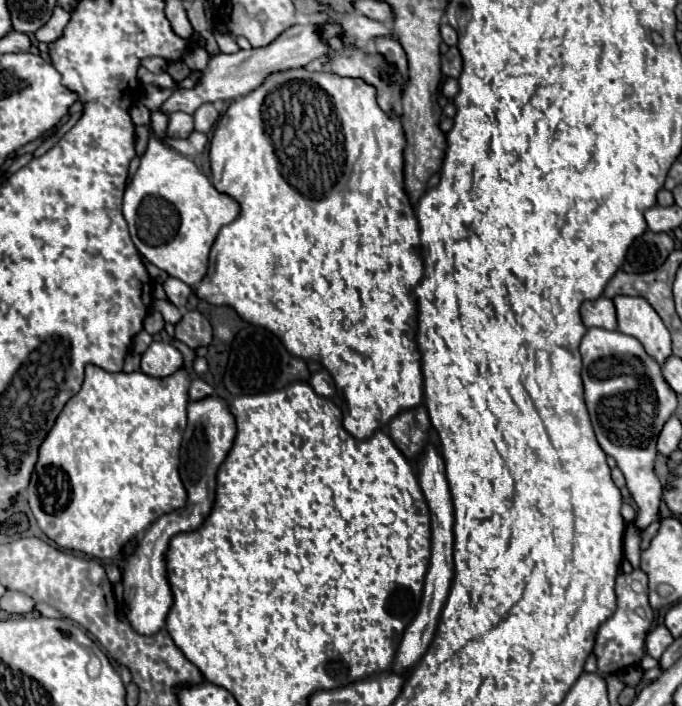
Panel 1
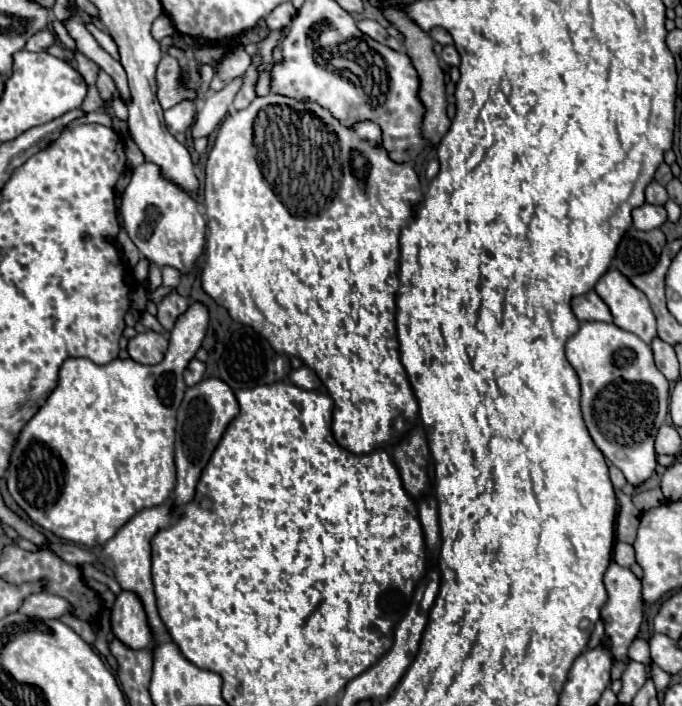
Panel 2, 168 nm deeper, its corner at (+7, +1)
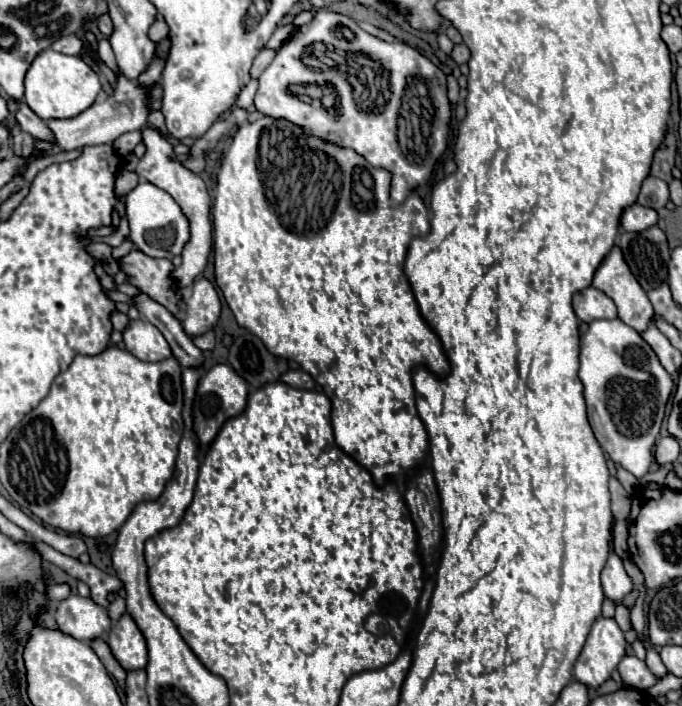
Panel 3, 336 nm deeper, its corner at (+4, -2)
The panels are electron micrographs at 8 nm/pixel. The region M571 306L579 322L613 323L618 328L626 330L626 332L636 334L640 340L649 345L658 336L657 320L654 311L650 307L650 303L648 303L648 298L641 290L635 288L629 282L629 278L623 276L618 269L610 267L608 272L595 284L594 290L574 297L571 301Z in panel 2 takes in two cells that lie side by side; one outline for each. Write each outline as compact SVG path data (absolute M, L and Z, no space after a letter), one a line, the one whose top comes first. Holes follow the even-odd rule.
M610 267L595 284L594 291L608 305L613 324L651 345L658 336L654 311L646 295L635 288L627 276Z
M596 291L574 297L571 301L572 311L579 322L613 323L613 316L608 305L596 294Z

